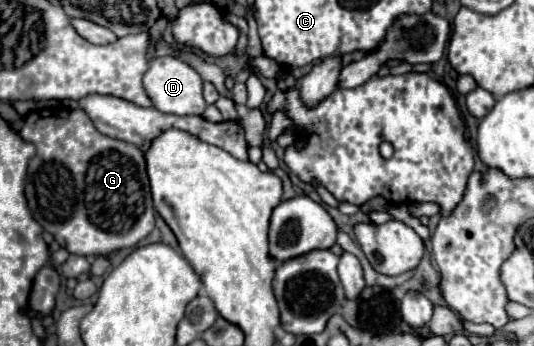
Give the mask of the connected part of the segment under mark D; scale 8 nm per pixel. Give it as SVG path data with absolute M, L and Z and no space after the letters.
M165 55L165 57L155 57L149 65L149 71L143 75L143 87L153 101L153 107L157 107L163 113L173 113L173 115L203 115L205 111L205 99L203 99L203 79L201 75L189 67L185 61Z

